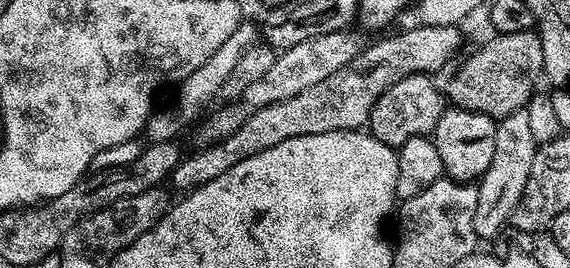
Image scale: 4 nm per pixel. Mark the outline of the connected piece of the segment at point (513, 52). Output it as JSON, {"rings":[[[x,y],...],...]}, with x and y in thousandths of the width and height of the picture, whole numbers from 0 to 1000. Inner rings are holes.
{"rings":[[[939,104],[900,123],[870,123],[800,257],[786,302],[782,362],[795,396],[842,418],[865,444],[914,418],[942,343],[940,299],[953,276],[951,146]]]}

